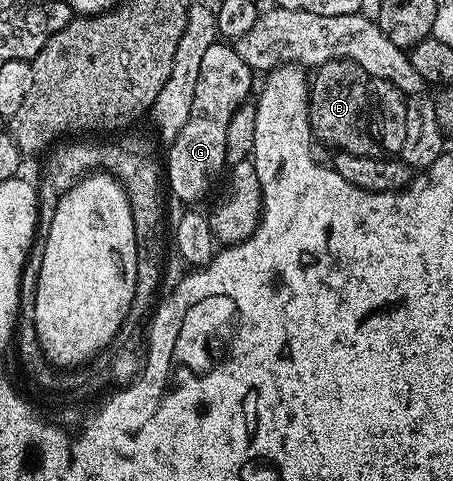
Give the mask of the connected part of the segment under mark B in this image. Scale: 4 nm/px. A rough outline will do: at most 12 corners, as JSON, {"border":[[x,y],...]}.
{"border":[[325,61],[310,81],[310,127],[331,150],[383,156],[366,122],[362,66]]}

